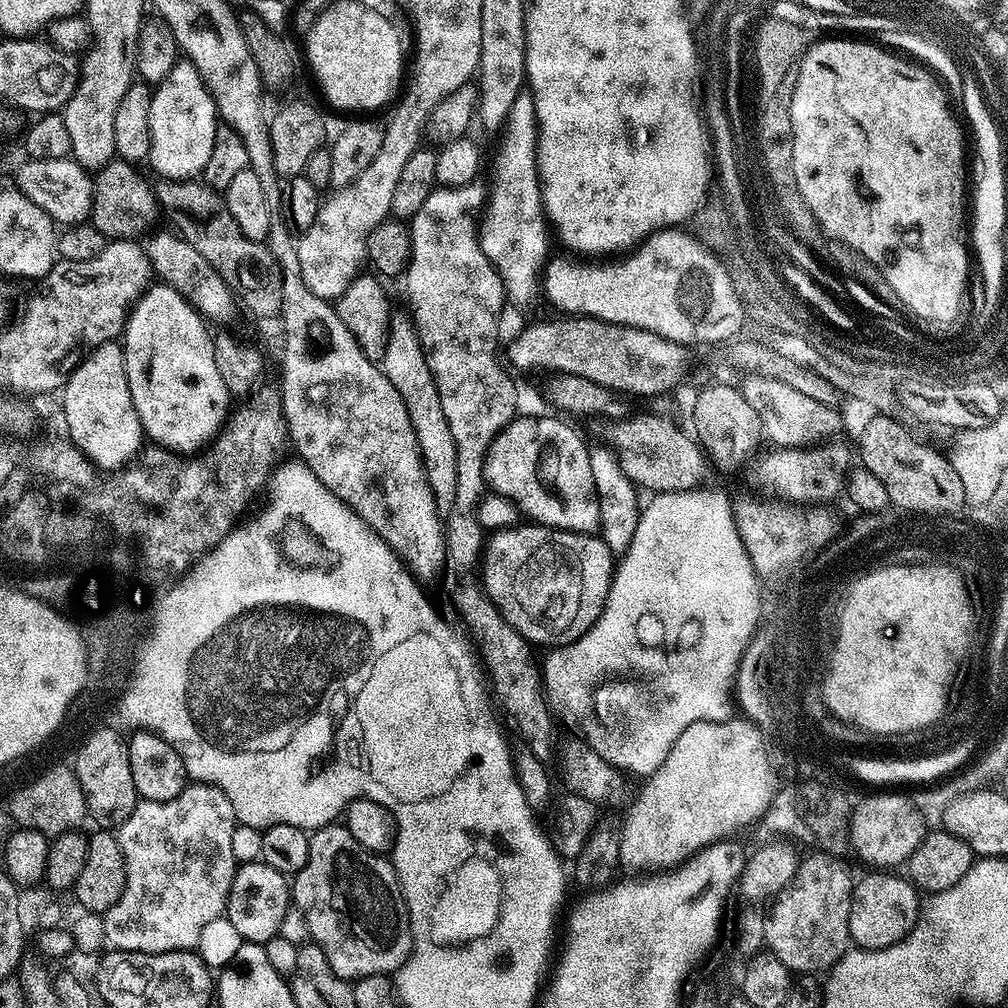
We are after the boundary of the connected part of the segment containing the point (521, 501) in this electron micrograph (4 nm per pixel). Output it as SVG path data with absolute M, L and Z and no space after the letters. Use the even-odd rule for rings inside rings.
M545 414L540 417L522 417L517 416L515 420L511 420L510 423L505 425L496 437L492 439L492 444L488 447L488 452L484 455L484 478L487 487L491 491L496 492L500 496L505 496L510 503L515 504L520 509L521 513L529 521L543 524L546 528L562 528L565 532L582 532L585 534L592 534L599 529L599 503L596 500L596 492L594 486L594 480L591 478L590 472L590 456L589 456L589 445L584 445L584 440L567 424L567 419L557 418L552 414Z

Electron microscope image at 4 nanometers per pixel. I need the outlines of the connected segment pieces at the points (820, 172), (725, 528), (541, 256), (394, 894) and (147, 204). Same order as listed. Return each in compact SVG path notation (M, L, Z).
M820 40L817 44L812 42L807 45L794 72L796 75L793 103L795 178L806 206L812 212L816 223L829 237L848 244L849 248L855 248L860 255L866 257L886 278L890 290L898 294L900 302L912 304L912 308L926 318L947 319L954 309L960 308L965 303L966 285L969 283L970 275L970 264L960 264L970 260L960 260L958 230L944 226L960 220L960 201L966 198L964 136L956 132L956 120L952 117L947 102L940 100L944 94L943 86L932 84L933 73L911 59L897 55L887 52L884 48L875 48L872 44L863 44L860 40Z
M697 486L681 492L662 492L652 498L652 502L643 505L637 522L633 541L625 550L622 559L615 565L612 585L608 591L608 600L604 604L604 613L596 619L592 629L582 634L572 644L551 649L548 657L542 660L542 684L547 695L557 700L578 723L584 727L583 739L613 769L633 772L636 776L647 778L666 762L666 754L678 742L682 730L694 722L718 722L729 719L734 710L734 681L740 668L739 648L744 648L747 632L752 632L754 618L754 582L751 574L746 574L744 547L736 530L736 519L731 501L724 492L715 492L712 488Z
M521 94L515 102L512 104L512 109L508 111L508 119L503 125L502 133L504 137L500 140L500 145L496 148L496 157L492 160L492 189L488 188L486 192L486 207L482 212L482 219L478 224L478 235L480 237L480 245L482 250L486 254L486 258L490 258L492 265L498 270L498 274L502 282L504 283L504 295L507 303L512 304L528 304L535 298L536 292L541 291L542 288L542 273L546 267L546 261L549 259L550 253L548 253L548 236L550 240L549 231L546 229L546 218L543 214L542 201L540 198L540 176L536 172L536 111L534 110L534 102L531 95Z
M333 822L324 828L315 829L309 835L308 841L310 842L310 858L306 858L306 866L302 866L302 870L296 873L291 881L290 900L294 907L302 910L302 914L306 914L306 922L310 925L311 943L318 945L322 954L326 954L326 962L330 962L334 974L338 974L346 981L355 982L367 976L395 974L406 963L408 955L412 952L412 923L408 917L408 907L404 901L404 895L391 859L387 855L366 850L354 839L354 834L350 834L350 830L340 822Z
M113 158L105 168L95 173L90 223L109 241L143 237L153 227L151 224L155 222L156 215L161 215L162 209L156 203L155 187L144 181L140 170L127 160Z

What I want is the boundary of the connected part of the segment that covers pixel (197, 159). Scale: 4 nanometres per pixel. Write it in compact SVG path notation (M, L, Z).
M187 58L181 59L170 70L167 77L155 85L152 93L152 101L150 102L150 154L148 155L147 163L152 164L154 171L160 175L165 181L171 182L174 180L191 180L199 177L204 171L206 162L210 159L210 150L214 150L214 134L216 133L216 126L218 123L217 108L215 102L212 100L208 88L204 85L203 78L200 77L198 70Z

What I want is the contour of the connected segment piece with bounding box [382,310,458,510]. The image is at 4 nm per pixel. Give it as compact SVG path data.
M393 311L392 321L388 324L388 342L382 367L394 390L402 394L402 402L406 402L406 414L410 414L410 426L414 426L414 434L418 438L424 473L430 482L436 506L441 510L451 509L456 503L458 486L454 434L450 434L450 422L446 422L446 414L442 414L442 398L438 398L438 386L430 374L430 366L424 357L416 326L407 311Z

